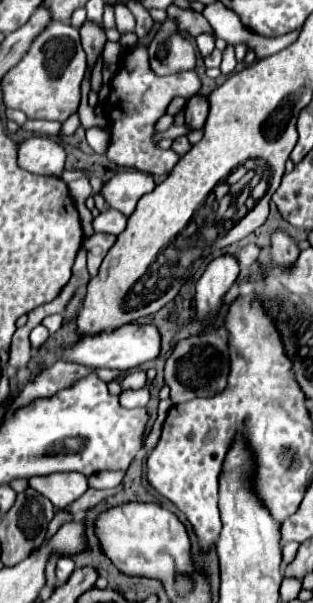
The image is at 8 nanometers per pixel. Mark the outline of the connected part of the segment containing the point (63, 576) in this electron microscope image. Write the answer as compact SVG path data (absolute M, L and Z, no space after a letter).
M68 556L60 558L60 560L58 560L58 566L56 566L58 584L64 584L64 582L70 578L70 574L74 572L74 568L76 568L76 564L72 562L72 558L68 558Z

